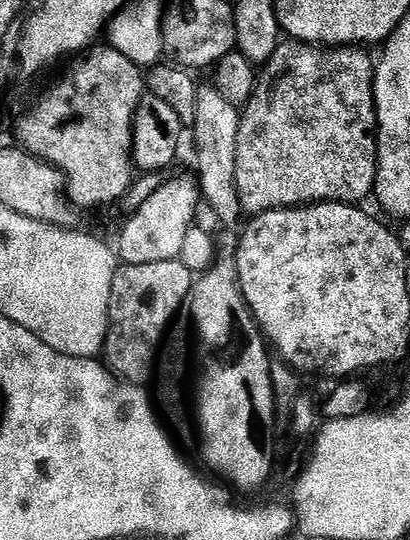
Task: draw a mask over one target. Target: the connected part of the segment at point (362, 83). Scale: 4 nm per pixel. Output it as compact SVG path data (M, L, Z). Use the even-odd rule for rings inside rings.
M286 39L271 55L270 60L261 66L258 73L258 86L250 102L241 110L240 135L236 139L236 187L240 203L247 214L257 215L273 209L293 209L315 203L362 203L374 192L374 180L378 178L378 112L374 106L375 58L370 58L362 47L323 47L311 45L309 41Z

